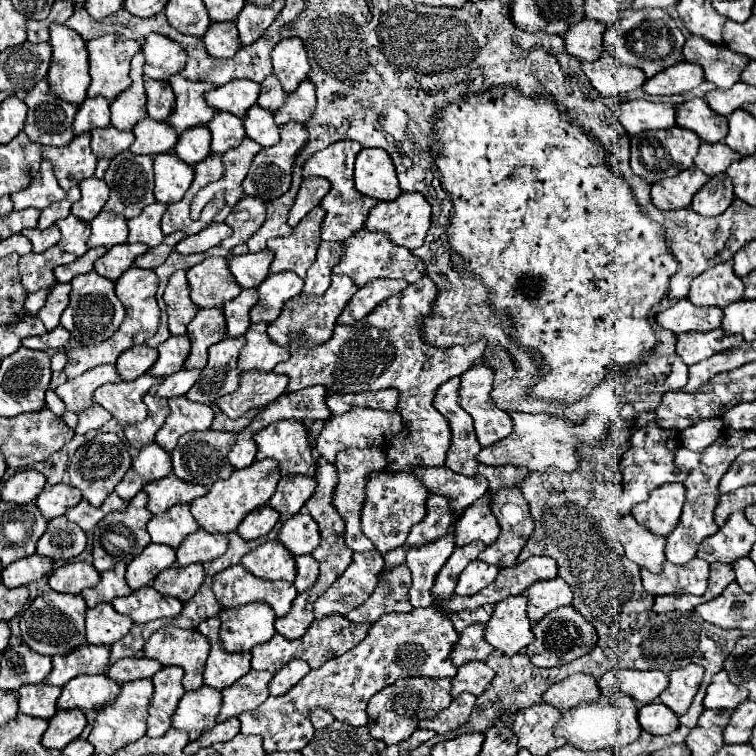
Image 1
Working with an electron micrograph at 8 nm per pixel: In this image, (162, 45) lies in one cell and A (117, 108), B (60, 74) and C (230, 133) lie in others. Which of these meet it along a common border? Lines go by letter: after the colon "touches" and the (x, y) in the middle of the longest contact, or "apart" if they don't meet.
A: touches (144, 62)
B: apart
C: apart

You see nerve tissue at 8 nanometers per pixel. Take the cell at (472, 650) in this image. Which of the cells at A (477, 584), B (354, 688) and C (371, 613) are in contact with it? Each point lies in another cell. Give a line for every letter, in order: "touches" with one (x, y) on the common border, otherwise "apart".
A: apart
B: touches (451, 650)
C: apart

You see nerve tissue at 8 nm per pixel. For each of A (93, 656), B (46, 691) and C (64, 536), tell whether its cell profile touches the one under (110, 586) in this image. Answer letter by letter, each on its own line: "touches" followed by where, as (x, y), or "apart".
A: apart
B: apart
C: apart

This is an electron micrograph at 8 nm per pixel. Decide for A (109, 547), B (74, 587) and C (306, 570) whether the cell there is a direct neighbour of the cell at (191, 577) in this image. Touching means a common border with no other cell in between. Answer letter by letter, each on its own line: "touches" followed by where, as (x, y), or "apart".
A: apart
B: apart
C: apart

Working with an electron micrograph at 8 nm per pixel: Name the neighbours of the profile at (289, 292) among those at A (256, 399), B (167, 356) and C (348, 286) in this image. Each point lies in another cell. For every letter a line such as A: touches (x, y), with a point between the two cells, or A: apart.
A: apart
B: apart
C: touches (283, 307)

